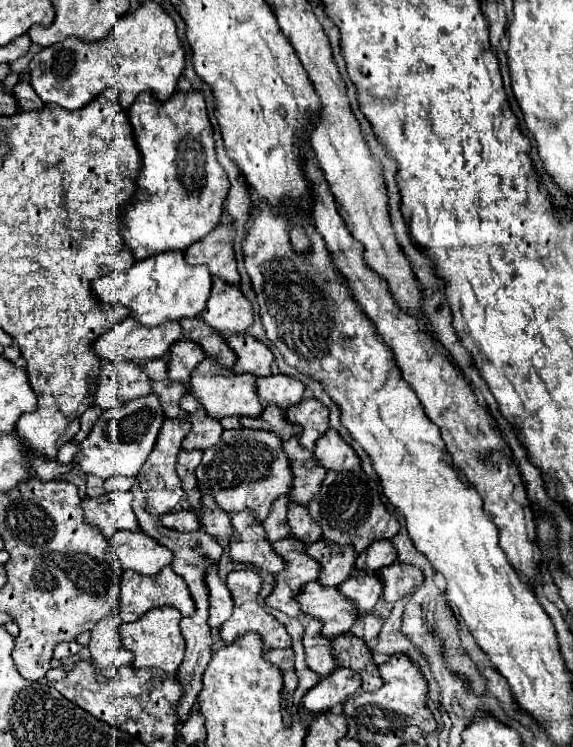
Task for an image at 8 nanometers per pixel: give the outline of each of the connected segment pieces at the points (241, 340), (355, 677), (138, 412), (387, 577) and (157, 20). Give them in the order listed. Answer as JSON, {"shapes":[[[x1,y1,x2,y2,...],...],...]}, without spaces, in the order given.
{"shapes":[[[230,335,226,339,232,351,236,351,236,363,234,371,236,373,252,373,256,377,270,377,272,375,272,363,274,355,266,345,256,341,250,335]],[[338,667,330,675,320,677,320,681,304,693,302,705,312,713,322,713,338,703,344,703,350,695,358,691,360,691,360,675,352,669]],[[146,395,104,411,94,423,88,437,80,443,80,451,74,455,72,461,74,469,78,473,96,475,102,479,108,479,112,475,136,475,154,447,162,421,164,411,156,395]],[[394,563,382,571,378,571,382,581,382,599,388,603,396,603,398,599,410,595,416,585,422,583,422,571,412,565]],[[146,1,136,11,122,15,114,25,114,29,100,41,84,43,78,39,66,39,64,43,50,45,40,53,36,53,30,61,30,85,44,103,56,103,70,111,82,109,98,93,102,93,108,87,114,87,120,91,120,105,126,111,142,91,150,91,156,101,170,99,176,93,182,69,184,69,184,49,176,37,174,21,164,13,164,9,158,3]]]}

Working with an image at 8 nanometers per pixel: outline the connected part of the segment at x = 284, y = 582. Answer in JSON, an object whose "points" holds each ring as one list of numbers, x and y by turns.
{"points":[[292,535,272,543,272,547,284,559,284,569,274,575,274,587,266,597,266,603,290,617,300,617,302,613,294,601,294,595,302,585,318,577,320,565,310,555,306,555,304,543,294,539]]}

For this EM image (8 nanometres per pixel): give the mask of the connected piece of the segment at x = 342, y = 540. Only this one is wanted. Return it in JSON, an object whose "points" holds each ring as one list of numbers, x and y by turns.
{"points":[[354,469,346,473,328,471,320,493,310,501,308,511,312,519,322,527,322,539,338,545,350,545,356,553,362,553,370,543,380,539,392,539,400,523,388,513,378,495,378,485,364,471]]}

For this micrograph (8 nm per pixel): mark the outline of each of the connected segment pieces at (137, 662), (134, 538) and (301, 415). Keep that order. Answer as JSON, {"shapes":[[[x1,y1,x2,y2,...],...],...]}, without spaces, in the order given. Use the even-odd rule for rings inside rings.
{"shapes":[[[156,607,150,609,146,615,142,615,134,623,122,623,118,633,122,639,122,647,134,653,134,667,156,667,166,671,168,675,174,675,178,671,178,665,184,657,184,639,180,635,180,623,182,615,174,607]],[[116,531,110,539,122,569,132,569,142,575,156,575,172,563,172,551,142,531]],[[314,397,302,399,298,405,290,407,286,411,286,419,302,429,300,445,310,451,328,429,328,409]]]}

